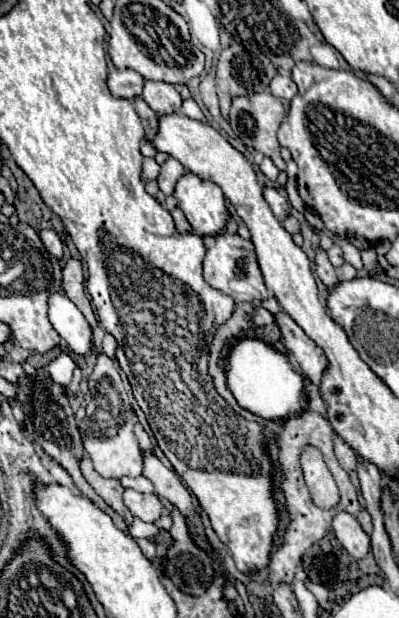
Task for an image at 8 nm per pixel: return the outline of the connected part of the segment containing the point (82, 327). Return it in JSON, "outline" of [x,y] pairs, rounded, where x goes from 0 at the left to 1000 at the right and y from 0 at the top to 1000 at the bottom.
{"outline":[[[135,474],[125,477],[125,519],[135,532],[150,539],[150,545],[170,555],[170,561],[190,574],[226,574],[231,571],[231,532],[221,519],[211,516],[206,503],[160,477]]]}

